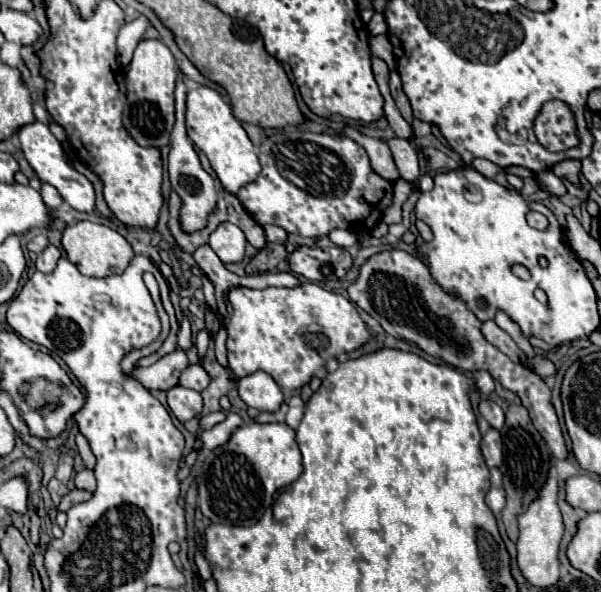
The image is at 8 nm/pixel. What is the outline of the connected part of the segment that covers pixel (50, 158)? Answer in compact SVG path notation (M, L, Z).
M34 121L30 125L24 125L24 127L18 129L18 139L20 139L20 149L22 149L24 157L26 157L26 161L36 171L36 175L38 175L40 181L54 185L58 189L58 193L62 195L62 199L72 209L76 209L80 213L92 213L96 209L94 207L94 189L92 189L92 183L66 161L64 151L62 151L62 145L50 133L48 125L44 125L40 121Z

